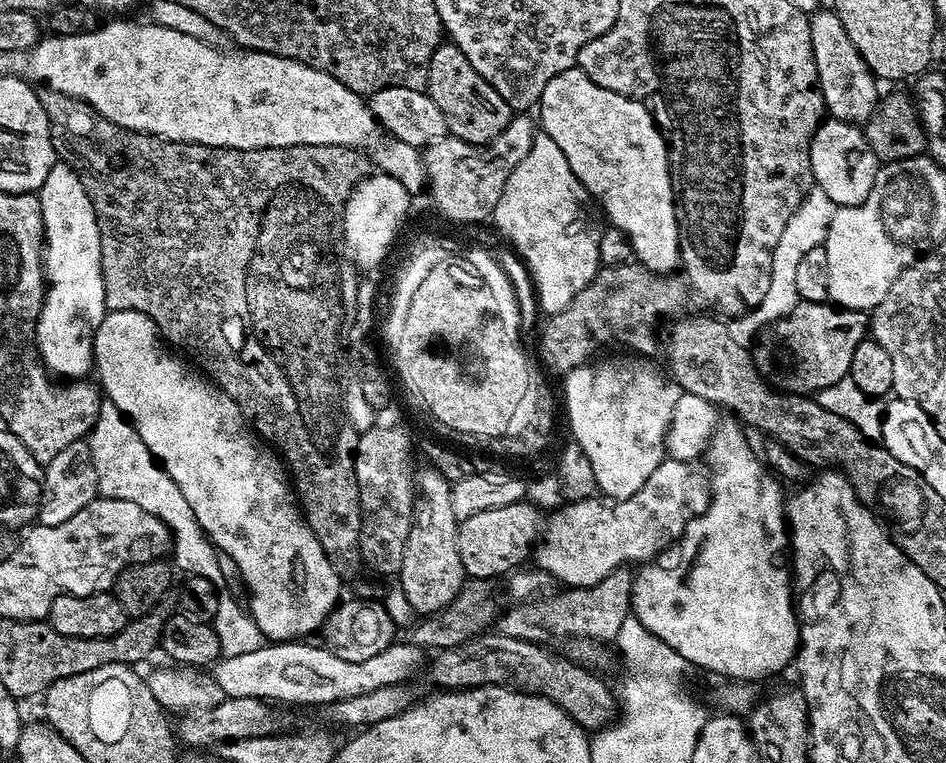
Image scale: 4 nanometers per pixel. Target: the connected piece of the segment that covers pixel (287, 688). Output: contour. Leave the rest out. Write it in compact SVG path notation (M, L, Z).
M264 642L259 648L244 654L224 656L215 661L210 675L216 685L223 690L227 698L258 698L269 702L281 700L284 704L333 704L346 698L358 698L358 694L370 694L370 690L382 690L382 686L402 684L410 680L416 671L421 671L426 660L425 649L411 642L393 642L382 650L382 654L374 654L374 658L366 658L366 662L346 662L338 658L329 648L312 642Z

